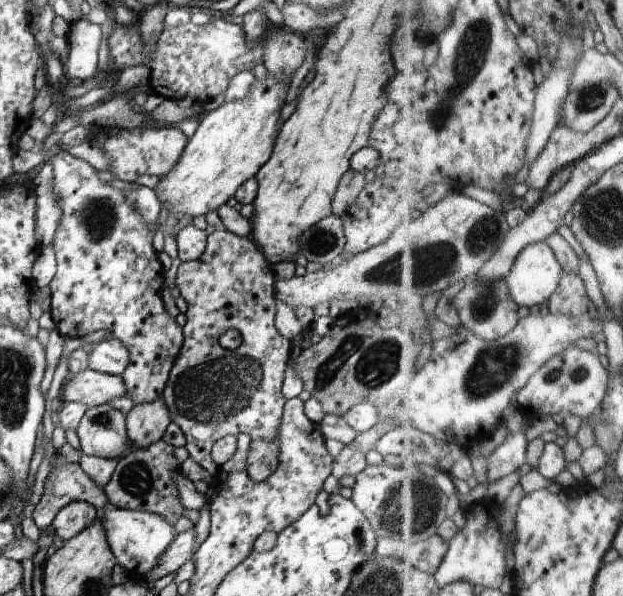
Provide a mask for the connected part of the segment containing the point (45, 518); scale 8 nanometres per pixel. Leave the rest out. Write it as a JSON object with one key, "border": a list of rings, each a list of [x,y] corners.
{"border":[[[78,464],[54,465],[46,479],[44,495],[34,509],[36,526],[40,530],[48,528],[66,505],[78,501],[86,501],[97,508],[109,503],[104,487],[88,477]]]}

